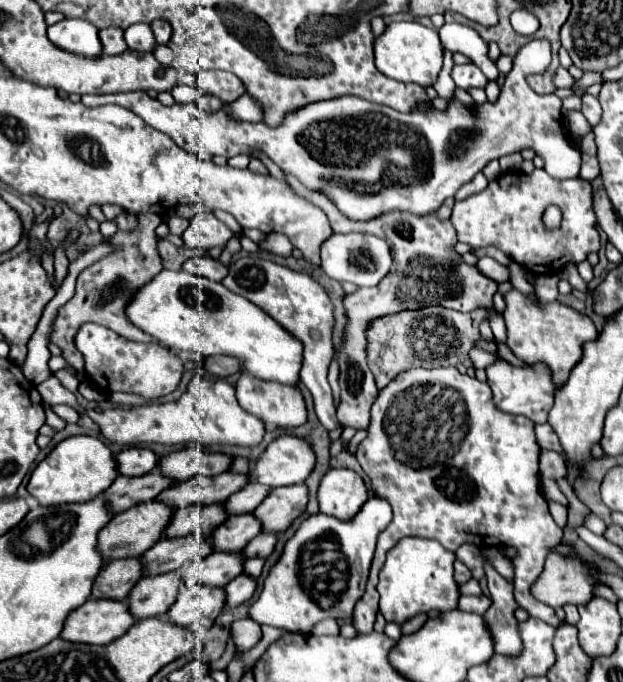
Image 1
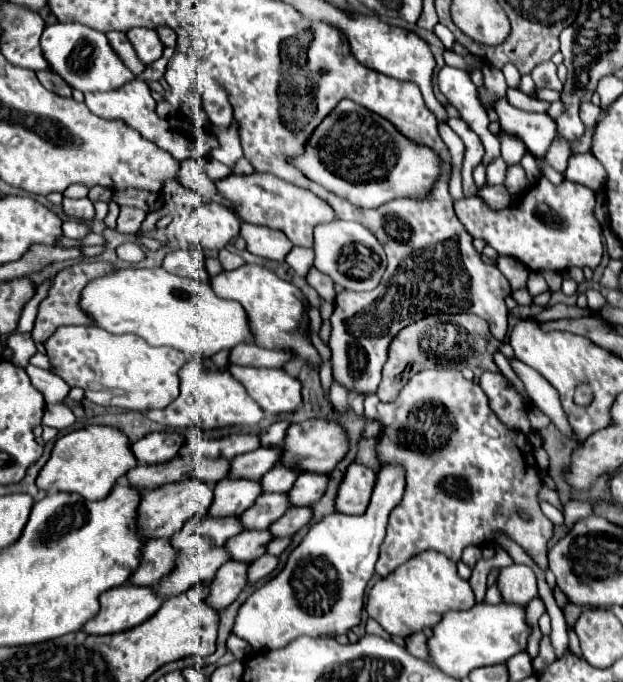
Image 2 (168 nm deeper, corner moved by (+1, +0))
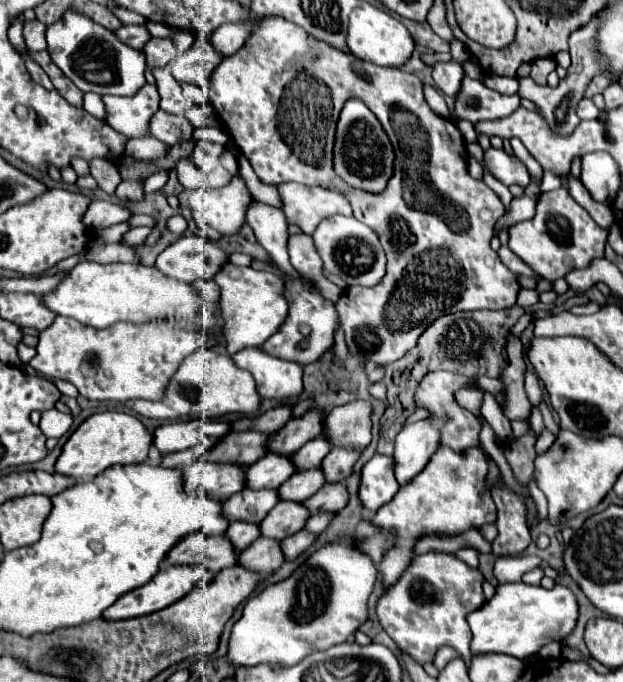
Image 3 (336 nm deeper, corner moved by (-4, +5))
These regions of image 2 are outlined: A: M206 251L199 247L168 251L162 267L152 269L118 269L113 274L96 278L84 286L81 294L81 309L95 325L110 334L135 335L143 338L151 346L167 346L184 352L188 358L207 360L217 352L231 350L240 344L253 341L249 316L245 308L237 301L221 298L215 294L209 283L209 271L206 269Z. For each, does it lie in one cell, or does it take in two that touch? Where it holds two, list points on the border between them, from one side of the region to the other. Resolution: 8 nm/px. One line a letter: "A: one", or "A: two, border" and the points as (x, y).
A: two, border (161, 268), (176, 275), (208, 282)

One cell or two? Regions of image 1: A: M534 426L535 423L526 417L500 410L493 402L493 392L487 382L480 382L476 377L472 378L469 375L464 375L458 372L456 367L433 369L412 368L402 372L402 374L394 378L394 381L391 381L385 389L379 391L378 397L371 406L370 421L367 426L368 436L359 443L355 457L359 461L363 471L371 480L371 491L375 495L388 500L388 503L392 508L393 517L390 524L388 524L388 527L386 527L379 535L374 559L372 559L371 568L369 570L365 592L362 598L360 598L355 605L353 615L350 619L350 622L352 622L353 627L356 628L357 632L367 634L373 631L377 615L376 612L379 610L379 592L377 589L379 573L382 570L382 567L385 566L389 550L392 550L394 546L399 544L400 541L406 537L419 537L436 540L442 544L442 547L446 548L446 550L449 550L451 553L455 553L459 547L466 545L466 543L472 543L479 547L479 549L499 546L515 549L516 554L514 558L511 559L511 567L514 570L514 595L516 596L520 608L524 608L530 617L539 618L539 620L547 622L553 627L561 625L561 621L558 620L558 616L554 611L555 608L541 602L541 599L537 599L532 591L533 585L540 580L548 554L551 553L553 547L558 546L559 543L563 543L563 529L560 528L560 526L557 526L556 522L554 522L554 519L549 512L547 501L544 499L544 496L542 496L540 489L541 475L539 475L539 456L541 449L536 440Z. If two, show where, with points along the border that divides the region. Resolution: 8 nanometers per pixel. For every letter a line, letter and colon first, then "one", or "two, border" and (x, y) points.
A: one

